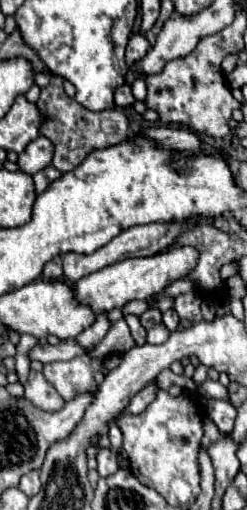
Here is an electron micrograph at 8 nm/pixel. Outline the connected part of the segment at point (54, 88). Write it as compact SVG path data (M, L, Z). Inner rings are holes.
M51 76L51 82L41 90L37 108L41 110L41 114L45 118L43 126L41 126L41 134L47 136L55 146L51 164L61 172L75 170L87 158L87 154L91 154L93 150L103 150L103 148L109 148L109 146L115 146L115 144L127 140L129 124L127 124L125 114L119 108L101 110L101 112L87 110L77 100L73 100L65 94L61 76ZM103 124L105 124L105 130L103 130Z

